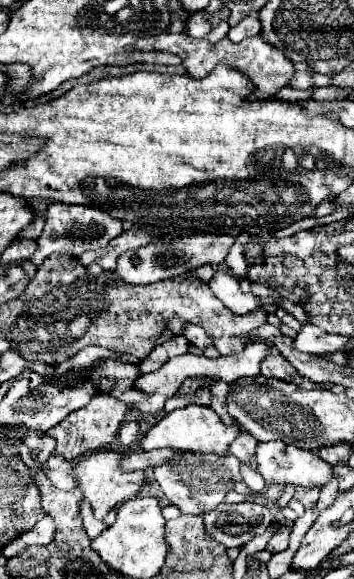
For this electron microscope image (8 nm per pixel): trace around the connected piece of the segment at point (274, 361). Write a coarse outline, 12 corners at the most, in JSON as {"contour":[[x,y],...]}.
{"contour":[[271,343],[261,375],[293,381],[305,389],[331,389],[301,377]]}

